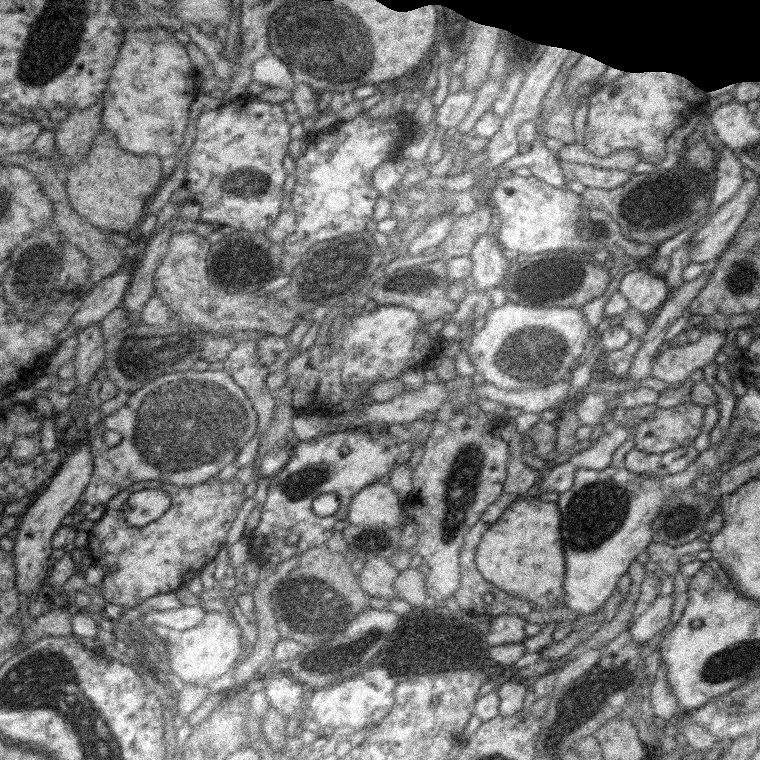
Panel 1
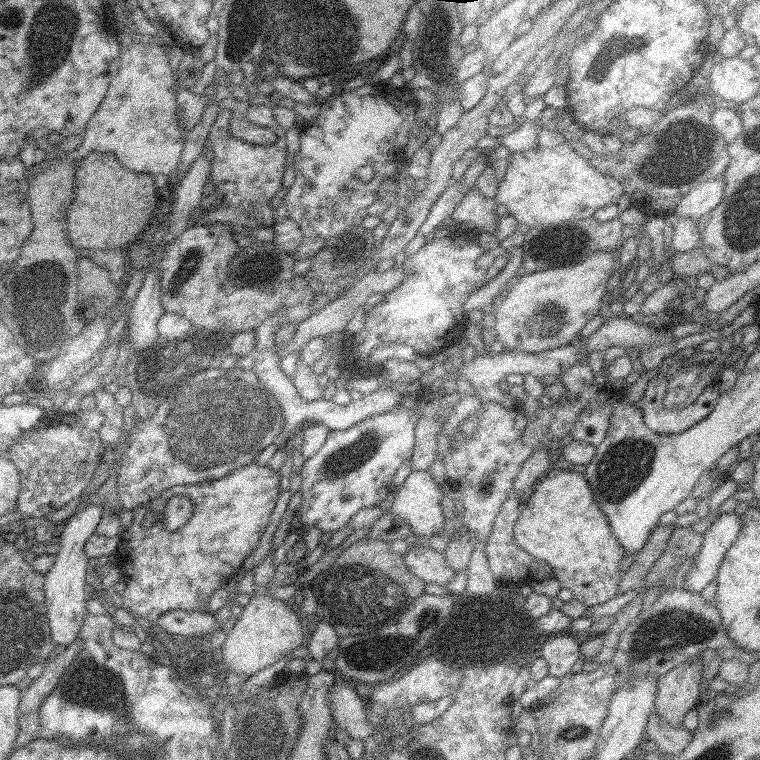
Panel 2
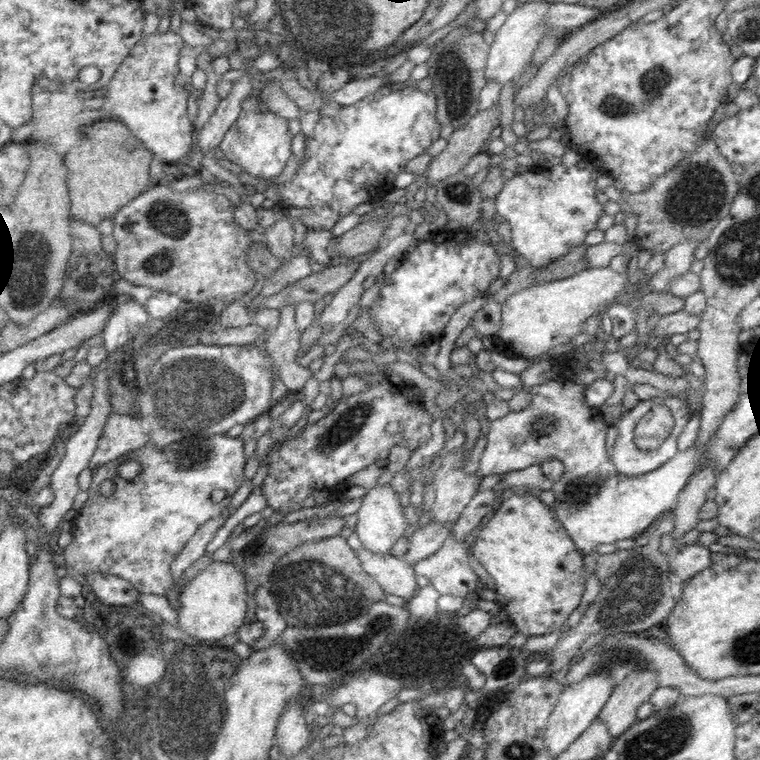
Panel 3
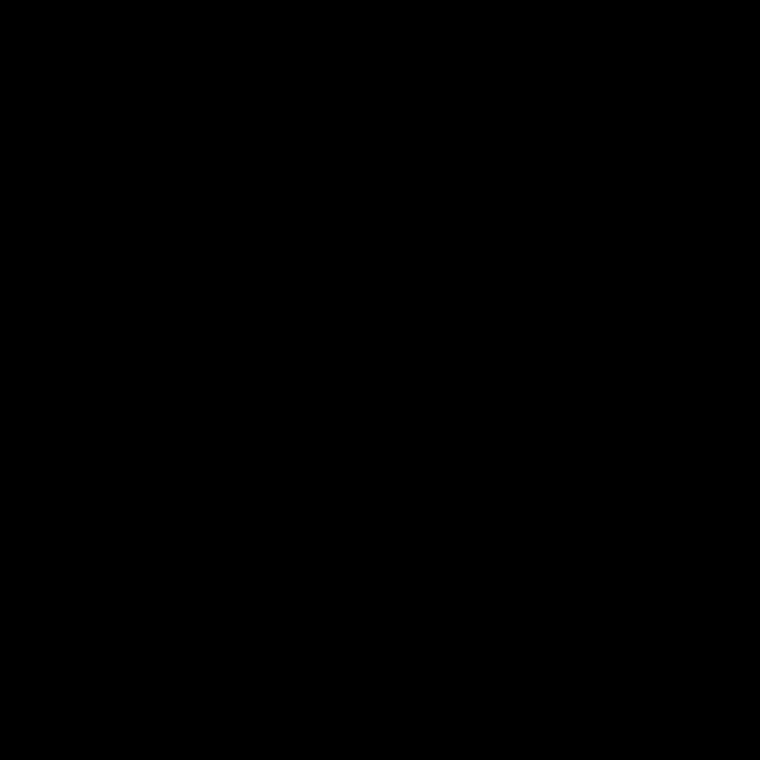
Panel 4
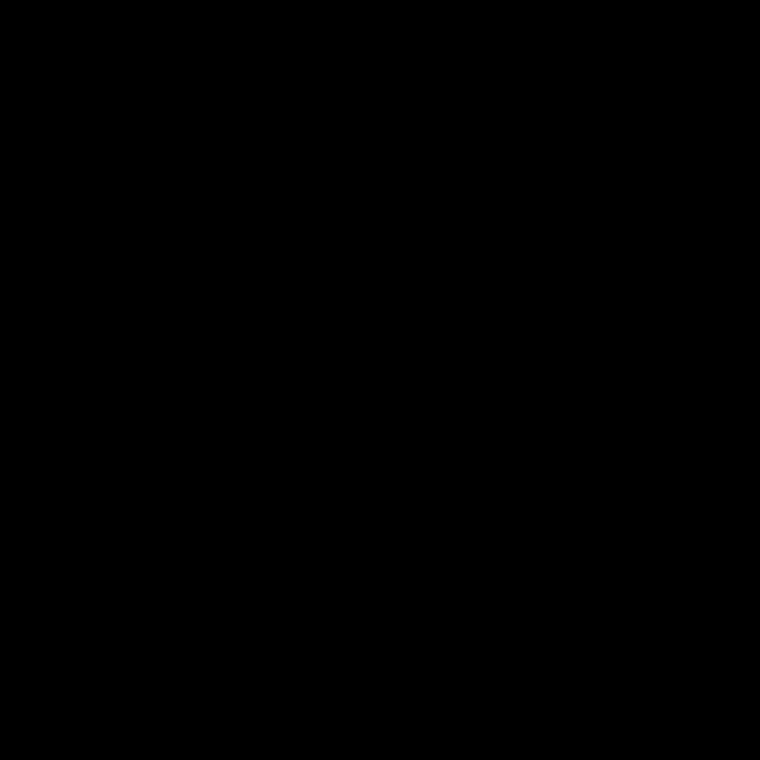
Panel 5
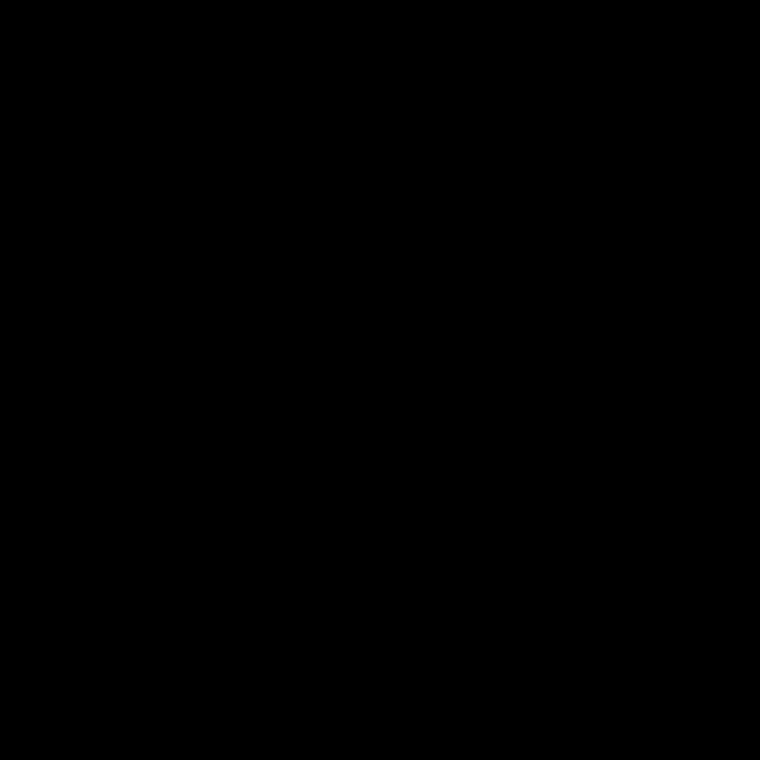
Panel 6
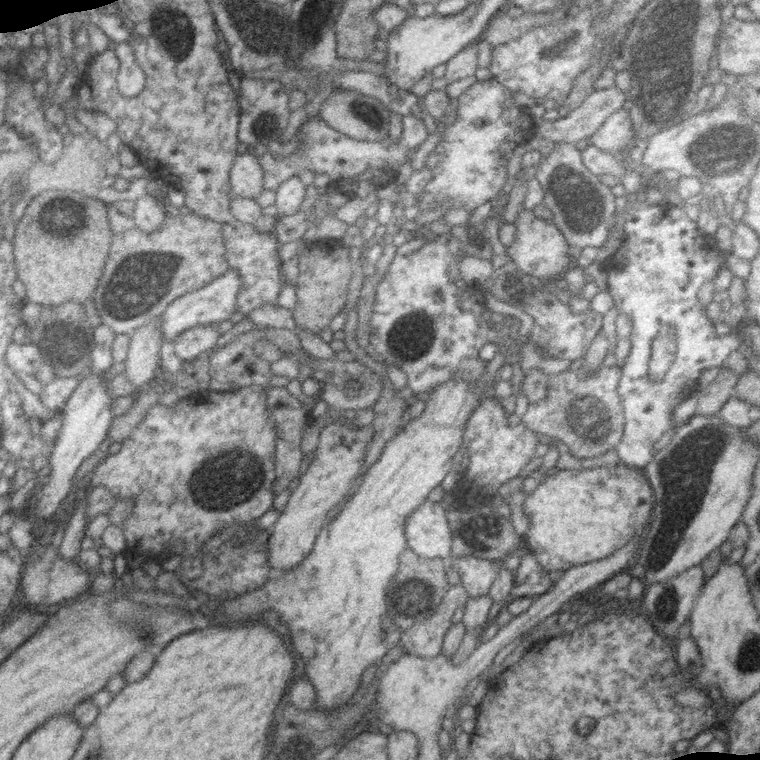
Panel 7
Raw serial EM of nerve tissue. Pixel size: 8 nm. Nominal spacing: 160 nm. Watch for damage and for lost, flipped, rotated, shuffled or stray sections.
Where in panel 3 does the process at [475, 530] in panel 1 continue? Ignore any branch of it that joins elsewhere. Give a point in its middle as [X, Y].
[447, 570]

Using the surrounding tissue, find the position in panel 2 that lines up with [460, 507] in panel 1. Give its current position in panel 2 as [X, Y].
[489, 481]

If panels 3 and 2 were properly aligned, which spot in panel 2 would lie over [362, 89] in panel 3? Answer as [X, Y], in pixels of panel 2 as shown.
[352, 93]

